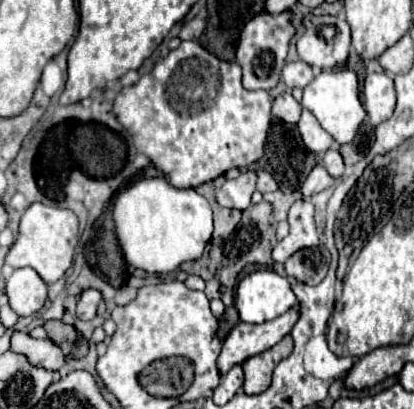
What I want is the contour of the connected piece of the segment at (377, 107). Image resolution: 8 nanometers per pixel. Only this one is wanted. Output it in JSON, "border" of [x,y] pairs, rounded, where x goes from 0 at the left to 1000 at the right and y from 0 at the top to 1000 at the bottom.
{"border":[[[894,178],[879,198],[879,267],[899,301],[923,301],[947,286],[957,262],[957,222],[942,188]]]}

